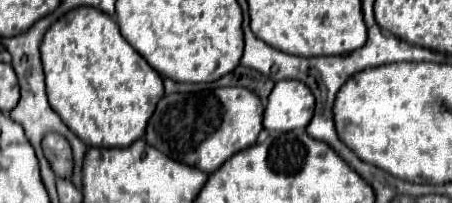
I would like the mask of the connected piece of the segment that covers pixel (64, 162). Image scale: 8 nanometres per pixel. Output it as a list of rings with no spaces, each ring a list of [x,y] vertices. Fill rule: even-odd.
[[[46,133],[42,139],[44,155],[50,163],[50,167],[56,171],[56,175],[62,175],[70,179],[72,175],[72,151],[66,139],[58,133]]]

